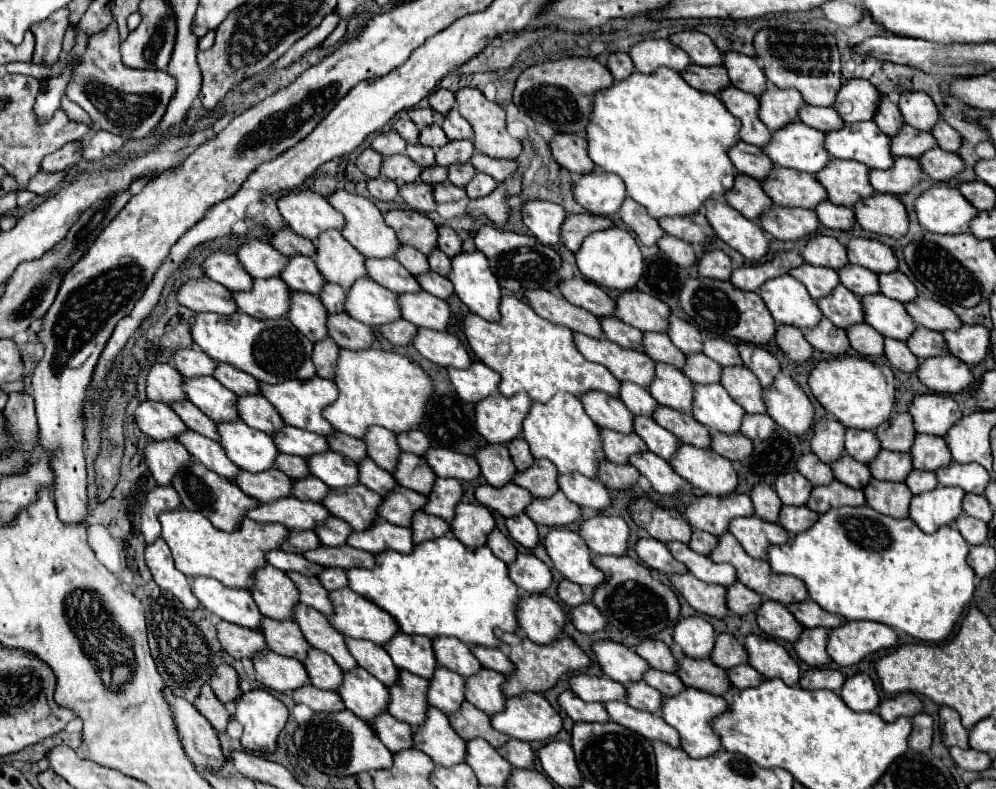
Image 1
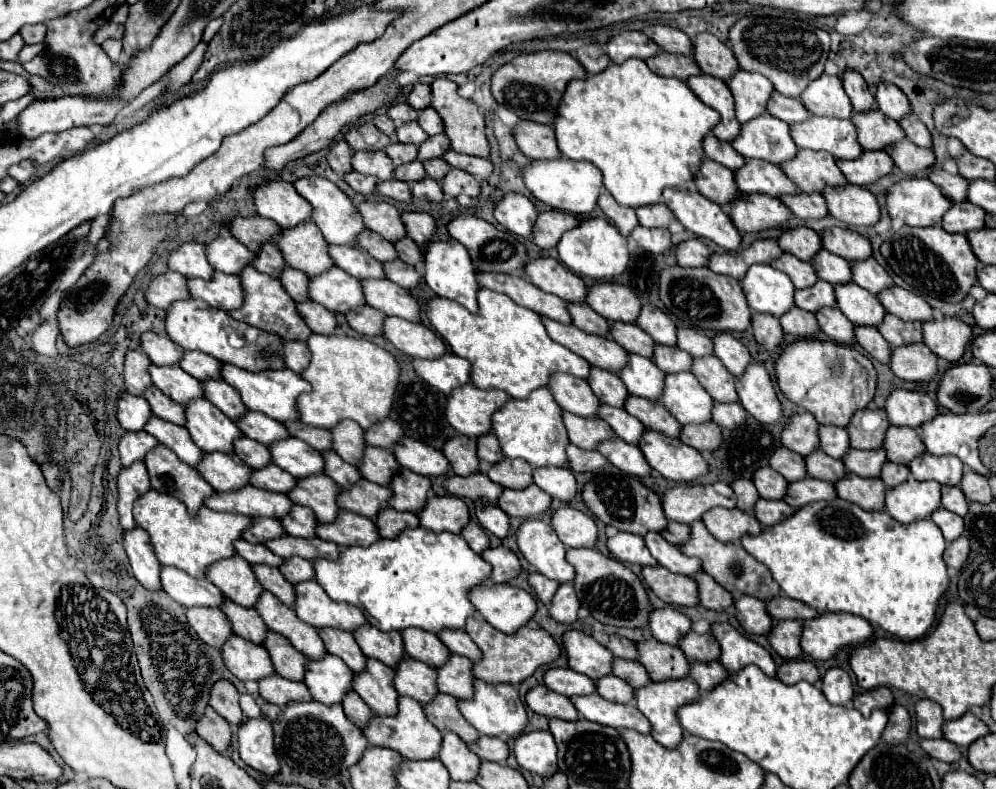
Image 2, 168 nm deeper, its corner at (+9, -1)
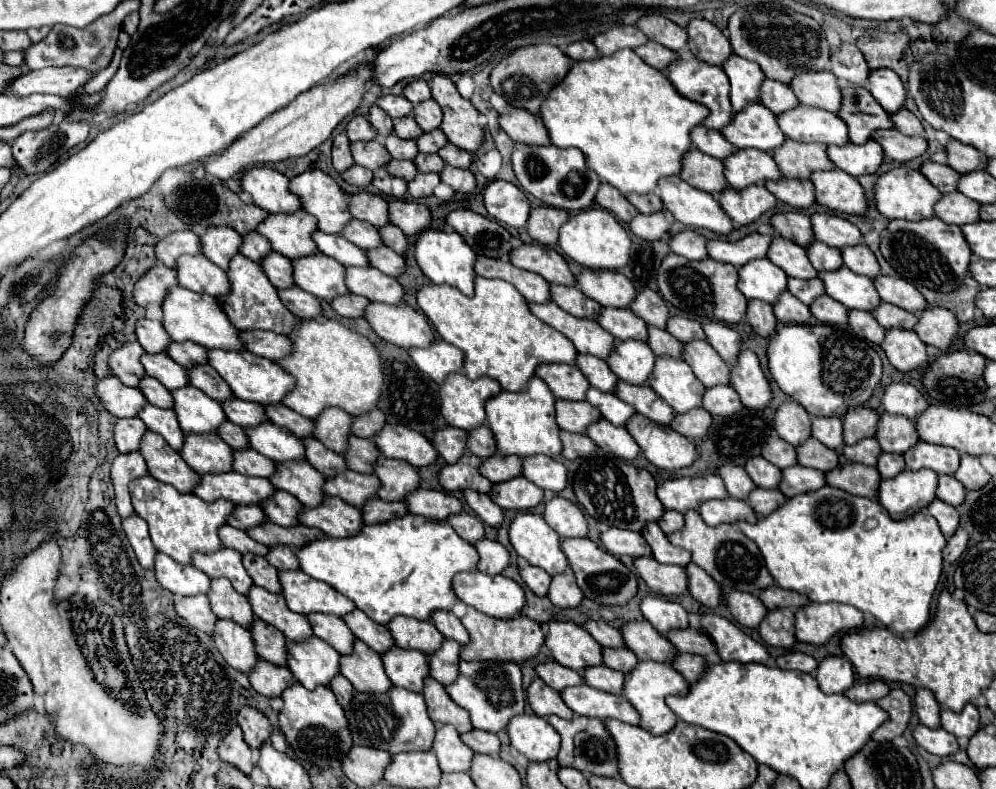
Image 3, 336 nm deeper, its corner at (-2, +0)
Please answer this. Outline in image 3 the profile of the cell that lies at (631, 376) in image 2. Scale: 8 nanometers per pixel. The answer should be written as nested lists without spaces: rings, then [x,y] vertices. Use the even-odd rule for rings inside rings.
[[[615,340],[607,364],[619,380],[643,386],[653,370],[655,354],[647,344],[639,344],[637,340]]]

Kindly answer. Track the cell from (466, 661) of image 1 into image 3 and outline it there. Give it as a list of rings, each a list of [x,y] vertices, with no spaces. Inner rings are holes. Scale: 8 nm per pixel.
[[[395,616],[387,628],[395,640],[395,646],[399,648],[413,648],[431,654],[443,642],[443,634],[431,620],[407,620],[407,616]]]

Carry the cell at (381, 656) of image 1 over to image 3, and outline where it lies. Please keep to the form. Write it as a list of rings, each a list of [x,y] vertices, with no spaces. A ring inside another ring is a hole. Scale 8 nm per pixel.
[[[313,612],[307,616],[311,630],[317,638],[331,644],[339,654],[349,654],[353,650],[353,632],[347,628],[347,624],[337,616],[327,616],[323,612]]]

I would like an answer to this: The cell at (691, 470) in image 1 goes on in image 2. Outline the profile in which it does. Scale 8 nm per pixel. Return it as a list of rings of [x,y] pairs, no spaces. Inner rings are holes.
[[[646,429],[640,441],[640,449],[652,469],[676,483],[692,483],[710,471],[706,459],[698,449],[692,449],[680,439],[670,439],[652,429]]]

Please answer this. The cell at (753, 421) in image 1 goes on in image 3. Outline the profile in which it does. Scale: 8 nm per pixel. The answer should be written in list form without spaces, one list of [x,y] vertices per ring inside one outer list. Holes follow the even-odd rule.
[[[713,386],[707,388],[703,394],[703,404],[707,412],[717,414],[717,416],[731,416],[743,408],[737,392],[731,386]]]

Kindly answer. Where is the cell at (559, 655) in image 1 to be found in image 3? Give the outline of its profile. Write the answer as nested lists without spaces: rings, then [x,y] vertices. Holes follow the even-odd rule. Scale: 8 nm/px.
[[[467,608],[467,614],[461,618],[461,622],[471,636],[469,644],[461,648],[461,660],[513,660],[519,664],[527,658],[537,656],[545,638],[541,624],[537,624],[527,616],[501,620],[501,618],[491,618],[487,614],[475,612],[475,608]]]

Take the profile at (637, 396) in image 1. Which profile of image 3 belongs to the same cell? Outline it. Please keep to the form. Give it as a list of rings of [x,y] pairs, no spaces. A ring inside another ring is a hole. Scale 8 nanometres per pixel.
[[[577,354],[575,360],[577,368],[583,372],[583,376],[589,380],[591,386],[603,390],[603,392],[613,392],[617,376],[607,368],[607,362],[597,358],[597,356],[587,356],[587,354]]]

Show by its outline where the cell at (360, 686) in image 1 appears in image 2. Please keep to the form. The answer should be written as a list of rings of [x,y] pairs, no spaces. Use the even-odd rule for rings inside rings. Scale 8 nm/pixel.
[[[330,653],[318,661],[310,661],[304,679],[312,697],[324,705],[342,703],[342,697],[352,691],[352,681],[354,673],[348,665]]]

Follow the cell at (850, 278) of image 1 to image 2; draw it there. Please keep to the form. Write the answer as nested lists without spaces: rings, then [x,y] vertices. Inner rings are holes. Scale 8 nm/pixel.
[[[822,249],[816,259],[812,261],[814,271],[820,279],[828,281],[830,285],[844,285],[852,281],[852,265],[850,261],[836,257],[832,253],[828,253],[826,249]]]

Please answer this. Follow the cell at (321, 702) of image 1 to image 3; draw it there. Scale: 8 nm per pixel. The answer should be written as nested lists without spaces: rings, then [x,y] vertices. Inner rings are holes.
[[[259,658],[259,664],[255,664],[255,668],[249,672],[249,680],[255,692],[269,698],[281,696],[287,686],[295,684],[295,678],[285,666],[275,666],[263,658]]]

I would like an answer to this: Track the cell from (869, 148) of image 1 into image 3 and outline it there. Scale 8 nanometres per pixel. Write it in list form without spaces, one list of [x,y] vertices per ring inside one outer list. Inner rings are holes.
[[[795,106],[791,112],[777,114],[781,132],[797,142],[821,142],[843,146],[849,142],[845,122],[827,110]]]

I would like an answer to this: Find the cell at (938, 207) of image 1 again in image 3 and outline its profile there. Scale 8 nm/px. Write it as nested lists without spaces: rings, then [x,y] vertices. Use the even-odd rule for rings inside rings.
[[[907,166],[893,168],[885,174],[881,174],[875,182],[875,208],[889,220],[893,218],[903,218],[903,220],[923,220],[933,216],[933,204],[939,200],[941,192],[917,170],[911,170]]]

